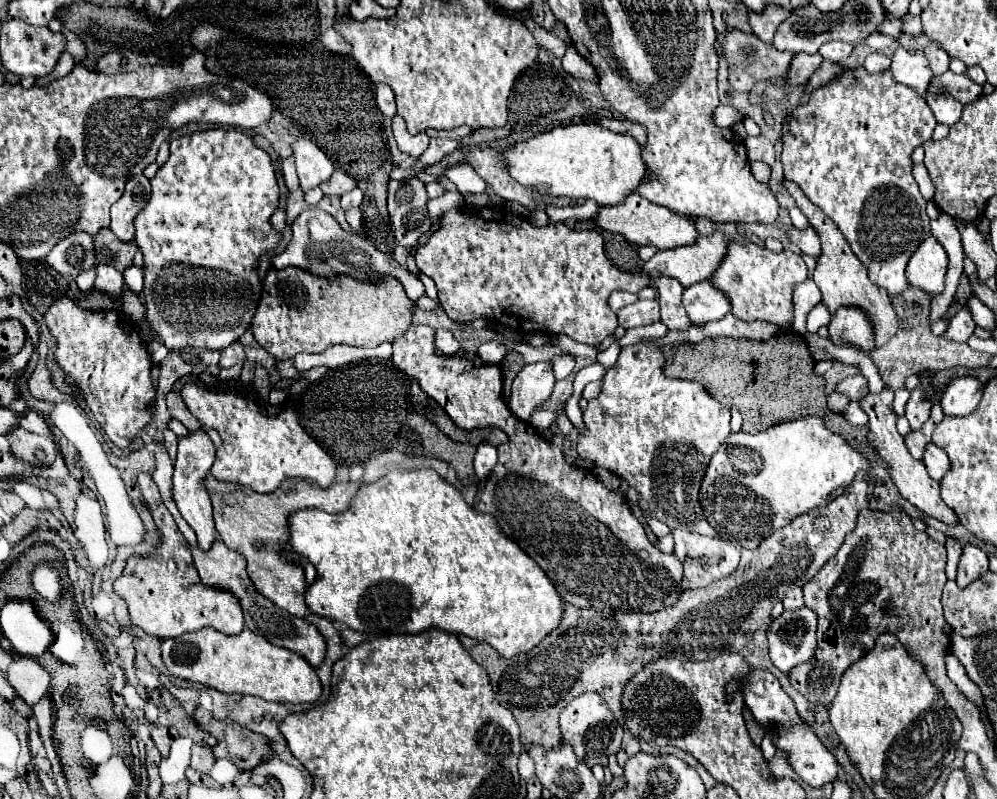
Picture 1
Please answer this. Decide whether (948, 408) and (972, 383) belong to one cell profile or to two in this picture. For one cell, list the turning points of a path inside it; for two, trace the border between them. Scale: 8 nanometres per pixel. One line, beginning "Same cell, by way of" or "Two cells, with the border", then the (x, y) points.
Same cell, by way of (952, 408)

